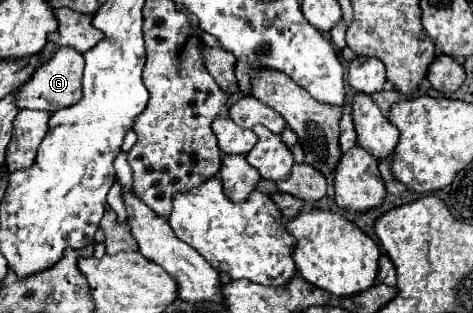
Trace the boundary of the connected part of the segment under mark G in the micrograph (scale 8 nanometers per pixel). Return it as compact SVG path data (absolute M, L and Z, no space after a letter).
M59 48L55 56L39 66L31 76L29 84L23 84L17 92L17 106L31 110L47 110L57 112L61 108L73 106L81 100L81 76L83 76L83 54L75 48Z

